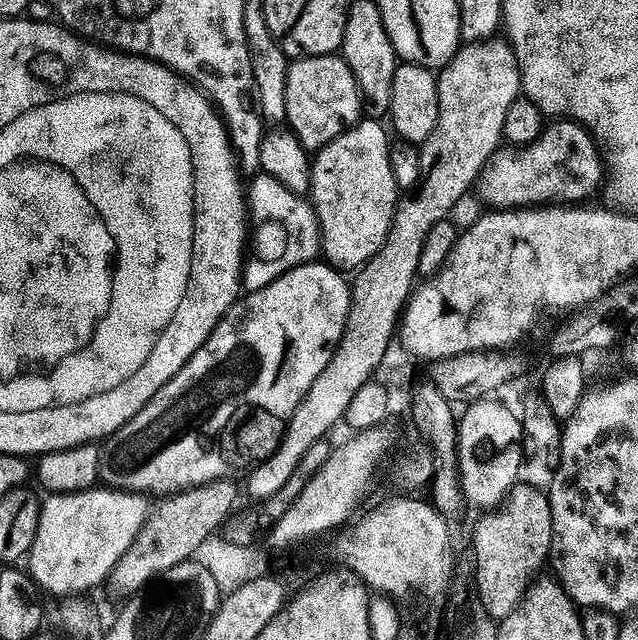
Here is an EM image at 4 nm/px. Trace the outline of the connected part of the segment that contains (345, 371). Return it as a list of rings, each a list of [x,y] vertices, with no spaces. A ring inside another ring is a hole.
[[[502,37],[486,39],[483,43],[465,44],[458,54],[441,68],[438,75],[438,92],[440,93],[438,124],[430,140],[421,148],[422,182],[399,202],[398,212],[394,215],[394,224],[388,233],[388,241],[384,241],[380,253],[376,253],[376,257],[372,257],[372,261],[368,261],[365,267],[357,272],[358,280],[353,280],[352,283],[350,319],[346,322],[346,332],[340,345],[334,351],[328,369],[320,373],[320,377],[306,394],[306,400],[298,406],[298,410],[287,422],[288,429],[286,433],[283,432],[277,452],[269,461],[259,464],[249,474],[250,479],[248,489],[246,485],[246,491],[247,494],[249,491],[256,499],[268,501],[288,483],[312,445],[325,440],[330,435],[329,431],[338,422],[341,424],[345,420],[352,399],[356,397],[362,386],[375,378],[385,353],[395,342],[401,315],[415,290],[414,278],[419,278],[420,275],[420,257],[424,253],[428,233],[432,233],[437,223],[447,222],[451,218],[450,214],[457,209],[458,202],[473,187],[475,190],[480,176],[487,170],[488,164],[493,160],[499,148],[503,146],[504,121],[508,117],[508,109],[512,109],[514,102],[523,94],[522,74],[518,68],[518,58],[513,47]]]

